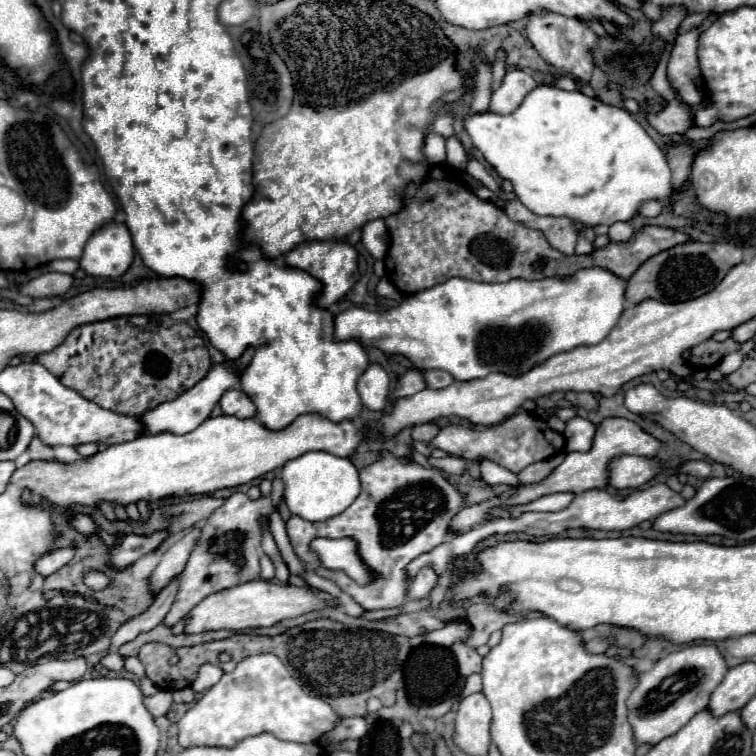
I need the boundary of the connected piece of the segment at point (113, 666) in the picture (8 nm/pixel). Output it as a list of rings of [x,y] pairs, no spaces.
[[[108,652],[102,660],[100,660],[102,666],[106,666],[108,670],[120,670],[124,668],[124,658],[118,654],[118,652]]]

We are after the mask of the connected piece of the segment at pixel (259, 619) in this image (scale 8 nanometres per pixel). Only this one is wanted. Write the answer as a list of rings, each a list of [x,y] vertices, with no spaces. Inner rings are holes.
[[[252,580],[228,590],[214,592],[206,596],[200,604],[196,604],[184,616],[184,634],[202,634],[204,630],[248,630],[248,628],[266,628],[274,626],[284,618],[294,618],[306,612],[312,612],[320,606],[334,606],[334,598],[324,592],[310,592],[304,588],[296,588],[292,584],[270,584],[266,580]]]

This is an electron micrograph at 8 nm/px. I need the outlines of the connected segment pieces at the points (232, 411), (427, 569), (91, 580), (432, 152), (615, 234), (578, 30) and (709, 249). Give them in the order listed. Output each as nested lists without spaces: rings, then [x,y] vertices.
[[[230,388],[230,390],[224,392],[224,396],[220,398],[220,408],[222,408],[224,414],[238,416],[238,418],[252,418],[252,416],[256,416],[256,406],[238,388]]]
[[[424,566],[408,584],[408,590],[406,590],[406,596],[410,600],[422,600],[422,598],[428,598],[430,592],[438,586],[438,580],[440,576],[434,572],[432,566]]]
[[[88,572],[86,578],[84,578],[84,582],[90,588],[94,588],[94,590],[102,590],[102,588],[108,586],[108,576],[104,576],[102,572]]]
[[[428,132],[426,140],[424,140],[424,156],[430,162],[430,166],[444,166],[446,164],[446,148],[444,148],[444,138]]]
[[[616,222],[616,224],[610,226],[608,238],[612,242],[628,242],[632,238],[632,234],[634,234],[634,230],[632,230],[632,226],[628,222]]]
[[[532,14],[532,18],[528,18],[528,40],[532,42],[532,46],[536,48],[536,52],[552,66],[572,74],[574,78],[578,78],[578,82],[588,82],[594,70],[594,48],[598,46],[598,36],[594,34],[594,30],[584,24],[582,20],[574,20],[574,18],[564,18],[560,14]]]
[[[686,242],[664,250],[652,258],[648,258],[628,280],[626,286],[626,302],[640,304],[646,298],[656,298],[660,302],[684,302],[714,290],[726,272],[742,262],[742,250],[734,244],[706,244],[706,242]]]

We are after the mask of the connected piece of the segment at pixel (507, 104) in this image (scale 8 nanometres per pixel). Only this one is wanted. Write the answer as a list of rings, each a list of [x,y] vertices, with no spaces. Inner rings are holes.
[[[508,70],[500,88],[492,92],[490,112],[494,114],[512,114],[516,106],[524,100],[524,96],[534,90],[538,84],[536,80],[524,70]]]

